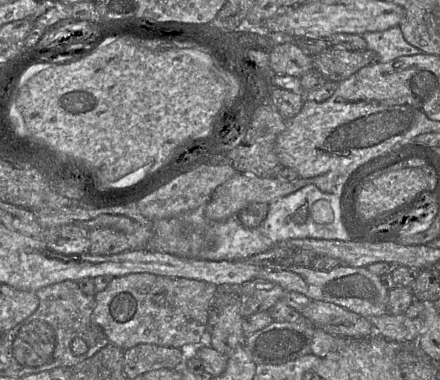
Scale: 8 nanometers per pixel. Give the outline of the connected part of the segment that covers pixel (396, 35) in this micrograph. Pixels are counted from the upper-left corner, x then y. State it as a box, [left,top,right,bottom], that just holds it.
[362,25,422,63]

